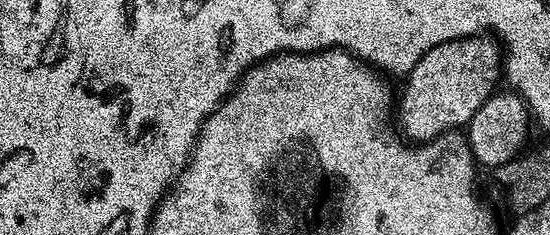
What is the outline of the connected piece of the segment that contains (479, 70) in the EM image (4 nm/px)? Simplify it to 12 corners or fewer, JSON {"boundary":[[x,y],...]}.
{"boundary":[[480,35],[433,46],[406,73],[411,142],[470,125],[501,62]]}

